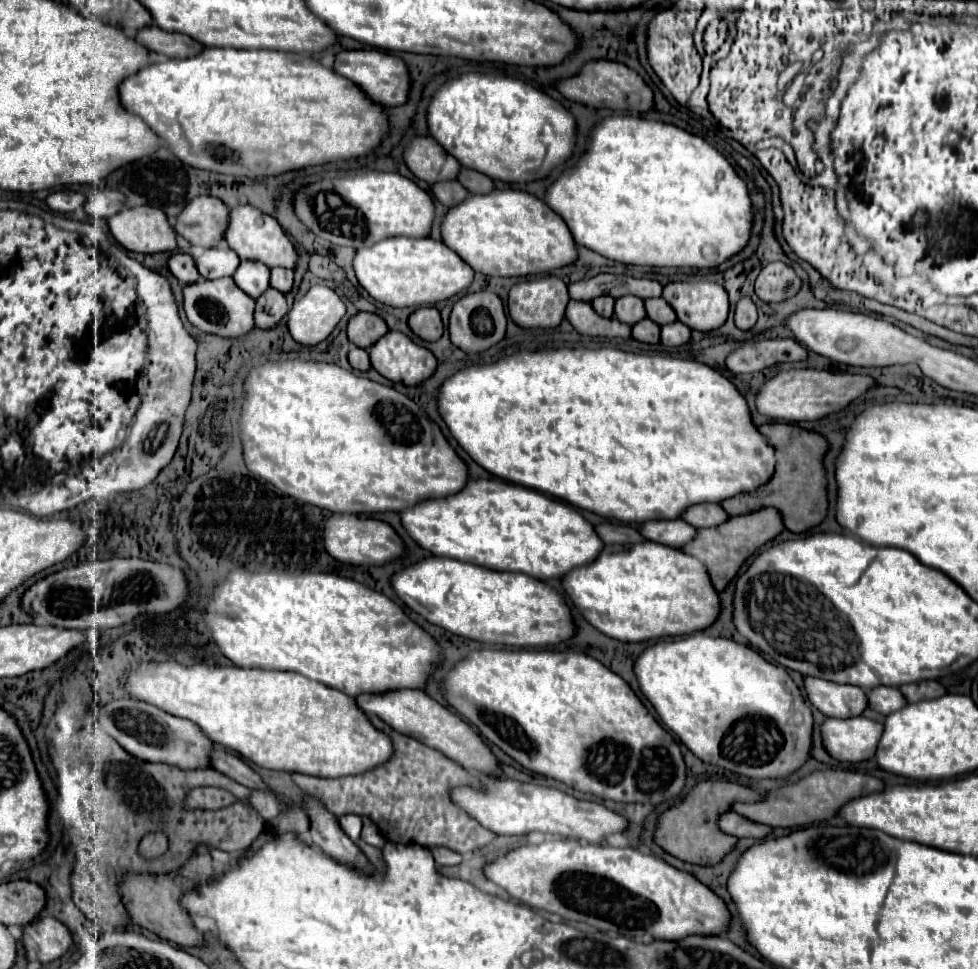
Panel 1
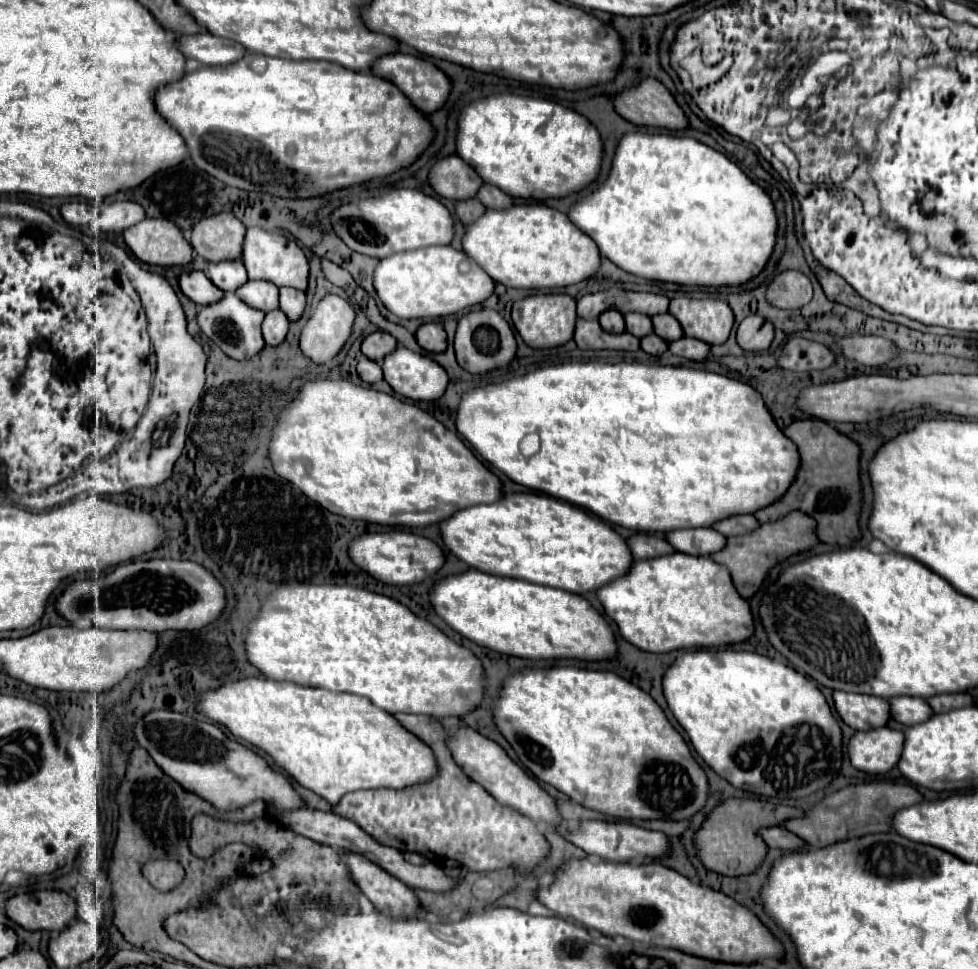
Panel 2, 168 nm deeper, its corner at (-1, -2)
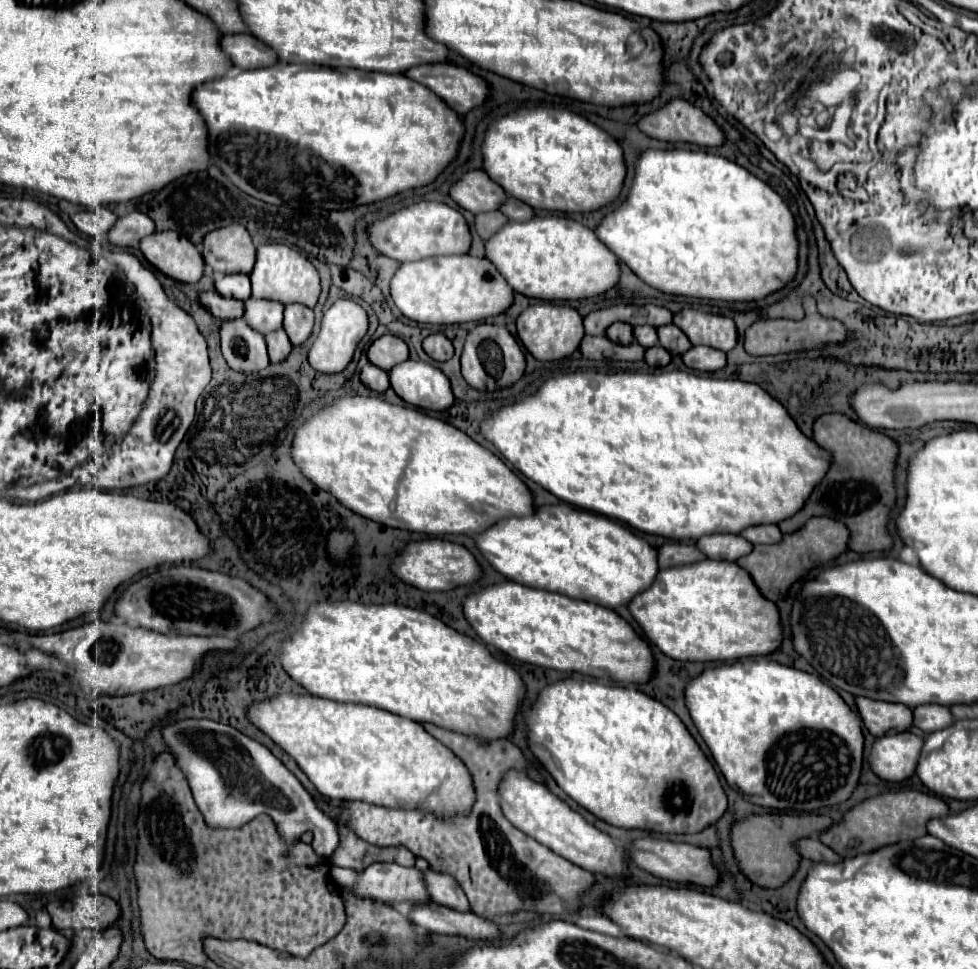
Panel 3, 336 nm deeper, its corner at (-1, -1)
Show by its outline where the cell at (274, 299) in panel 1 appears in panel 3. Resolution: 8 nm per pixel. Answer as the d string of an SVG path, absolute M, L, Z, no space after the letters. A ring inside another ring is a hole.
M279 329L279 333L269 333L265 339L267 339L271 363L281 363L289 357L293 345L291 345L291 341L283 329Z

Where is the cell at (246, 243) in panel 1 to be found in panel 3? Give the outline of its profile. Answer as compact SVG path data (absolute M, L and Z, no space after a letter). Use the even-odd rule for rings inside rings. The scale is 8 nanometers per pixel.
M267 243L257 247L257 263L249 275L253 295L255 299L271 299L279 301L283 305L289 303L301 303L309 309L317 305L317 299L321 295L321 283L319 283L319 273L313 267L313 263L301 255L297 249L291 249L287 245L279 243Z

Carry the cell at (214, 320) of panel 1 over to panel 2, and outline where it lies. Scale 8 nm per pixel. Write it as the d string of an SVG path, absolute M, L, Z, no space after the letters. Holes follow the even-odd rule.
M225 292L225 296L221 300L199 306L197 324L199 324L199 330L209 340L213 340L227 356L231 356L235 360L245 360L245 358L251 358L253 354L257 354L261 350L261 346L265 346L263 336L261 336L263 316L265 314L261 310L245 304L235 292Z

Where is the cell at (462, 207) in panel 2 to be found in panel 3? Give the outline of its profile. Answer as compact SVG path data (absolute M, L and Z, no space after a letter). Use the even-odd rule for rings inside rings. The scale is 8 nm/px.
M491 211L491 213L479 213L475 217L475 229L479 233L479 237L483 241L487 241L487 237L493 237L493 233L497 233L501 227L505 227L509 223L509 219L501 213L501 211Z

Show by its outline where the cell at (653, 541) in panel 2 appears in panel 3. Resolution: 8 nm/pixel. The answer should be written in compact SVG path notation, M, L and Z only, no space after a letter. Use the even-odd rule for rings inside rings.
M667 543L659 549L659 565L663 569L669 567L679 567L679 565L689 565L707 559L695 545L685 545L685 543Z

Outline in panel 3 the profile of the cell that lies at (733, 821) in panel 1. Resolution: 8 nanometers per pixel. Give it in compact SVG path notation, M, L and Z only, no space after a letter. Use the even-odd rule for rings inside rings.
M803 839L799 841L799 853L805 859L811 859L813 863L839 863L841 857L831 851L827 845L823 845L819 839Z

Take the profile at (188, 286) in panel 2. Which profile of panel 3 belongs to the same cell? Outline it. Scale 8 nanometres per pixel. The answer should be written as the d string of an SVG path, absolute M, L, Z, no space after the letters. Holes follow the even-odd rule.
M213 291L201 293L199 301L201 301L201 305L203 305L211 315L215 315L215 317L221 319L221 321L239 319L239 317L243 317L243 313L245 313L243 301L225 299L225 297L221 297L219 293L213 293Z

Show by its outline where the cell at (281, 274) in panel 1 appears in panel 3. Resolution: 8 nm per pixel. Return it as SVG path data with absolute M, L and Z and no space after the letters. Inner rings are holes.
M297 303L285 307L283 329L293 345L303 345L311 337L313 323L315 323L315 315L311 309L305 309L303 305Z

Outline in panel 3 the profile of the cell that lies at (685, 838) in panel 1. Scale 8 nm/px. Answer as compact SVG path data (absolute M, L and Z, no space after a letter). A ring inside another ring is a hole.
M805 813L805 815L753 815L747 817L745 821L737 821L733 825L731 841L733 841L733 851L735 857L745 871L745 875L761 885L761 887L783 887L799 869L801 855L797 851L797 841L805 837L819 837L823 833L823 827L829 829L833 821L825 815L815 815L815 813Z

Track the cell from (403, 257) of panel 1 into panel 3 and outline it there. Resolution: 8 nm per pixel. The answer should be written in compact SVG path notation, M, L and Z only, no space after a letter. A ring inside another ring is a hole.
M439 255L401 263L391 279L391 297L401 313L417 323L463 325L483 323L513 305L513 289L489 259L471 255Z

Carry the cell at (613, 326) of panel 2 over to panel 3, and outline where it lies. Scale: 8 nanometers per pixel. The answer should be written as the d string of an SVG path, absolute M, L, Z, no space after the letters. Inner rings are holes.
M613 323L613 327L607 329L607 337L617 345L631 345L635 341L633 327L625 323Z

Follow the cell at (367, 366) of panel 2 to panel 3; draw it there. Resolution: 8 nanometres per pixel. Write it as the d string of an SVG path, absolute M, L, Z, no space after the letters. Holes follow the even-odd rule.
M367 363L361 371L361 381L365 387L369 387L373 393L385 393L389 389L389 375L385 371L381 371L379 367Z

